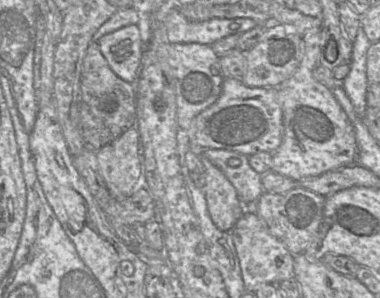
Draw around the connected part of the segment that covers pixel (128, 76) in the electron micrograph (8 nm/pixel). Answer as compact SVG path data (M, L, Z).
M139 25L125 26L106 34L98 39L97 44L112 71L126 82L135 84L146 44Z

